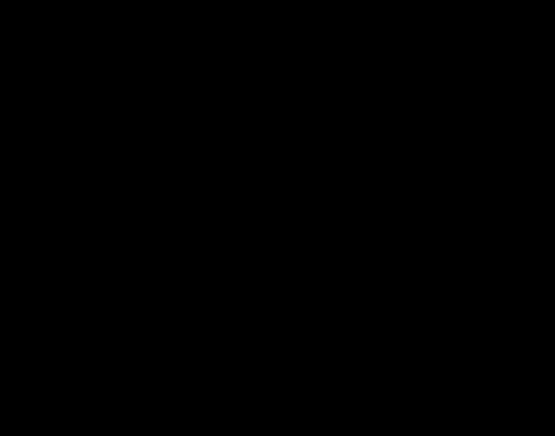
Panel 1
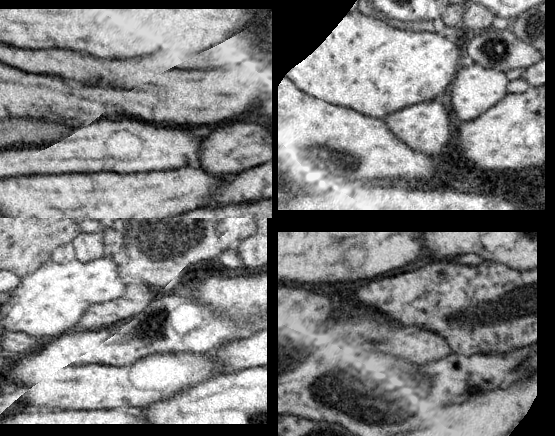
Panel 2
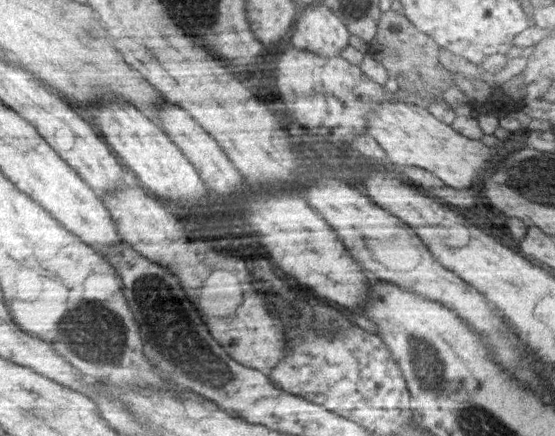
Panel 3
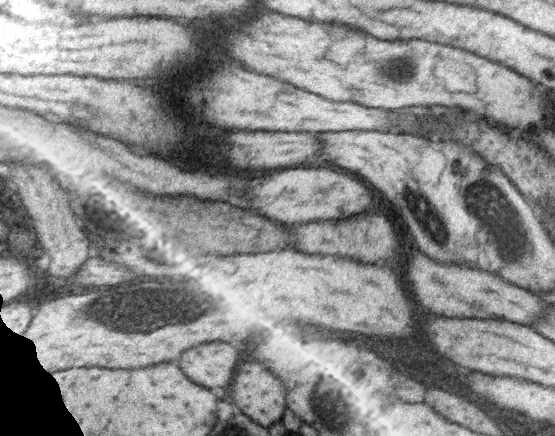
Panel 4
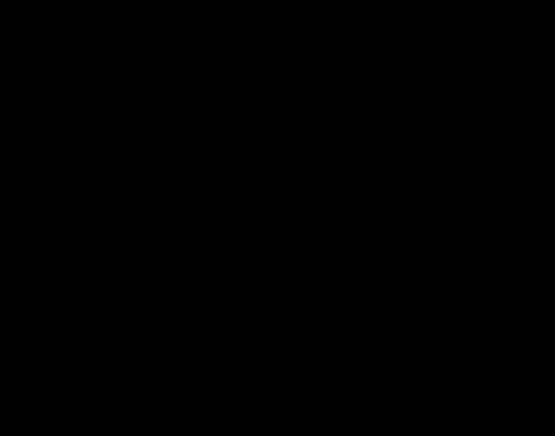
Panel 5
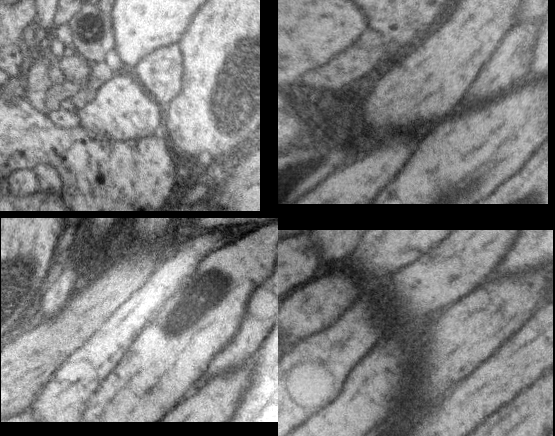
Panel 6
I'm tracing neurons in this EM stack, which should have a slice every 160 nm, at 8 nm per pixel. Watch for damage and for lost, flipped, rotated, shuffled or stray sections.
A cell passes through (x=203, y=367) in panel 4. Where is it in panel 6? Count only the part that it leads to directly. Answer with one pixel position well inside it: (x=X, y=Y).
(x=160, y=74)

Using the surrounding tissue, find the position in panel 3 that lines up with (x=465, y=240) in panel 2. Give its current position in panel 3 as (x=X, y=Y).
(x=360, y=301)

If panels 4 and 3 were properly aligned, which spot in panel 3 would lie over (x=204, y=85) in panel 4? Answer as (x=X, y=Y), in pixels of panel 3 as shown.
(x=35, y=171)

